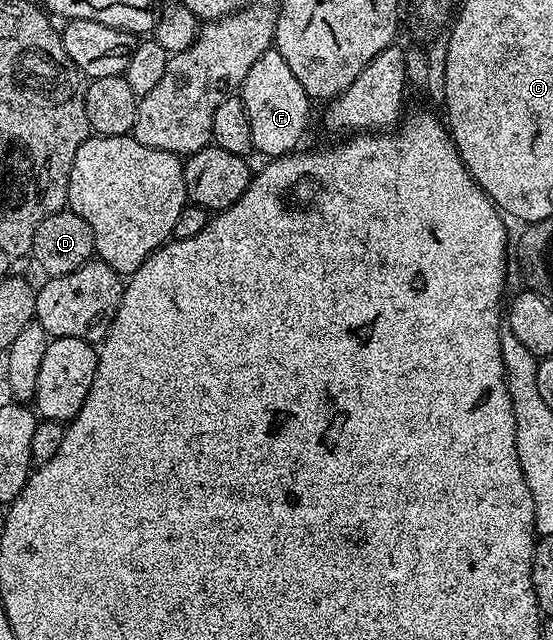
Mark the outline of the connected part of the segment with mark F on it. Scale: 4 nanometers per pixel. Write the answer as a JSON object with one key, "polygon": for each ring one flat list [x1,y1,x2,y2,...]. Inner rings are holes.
{"polygon":[[271,50,256,58,252,70,248,70,244,78,240,95,248,114,252,149,255,153,263,152,266,158,277,158,295,151,301,145,298,143,306,132,312,101,278,51]]}

